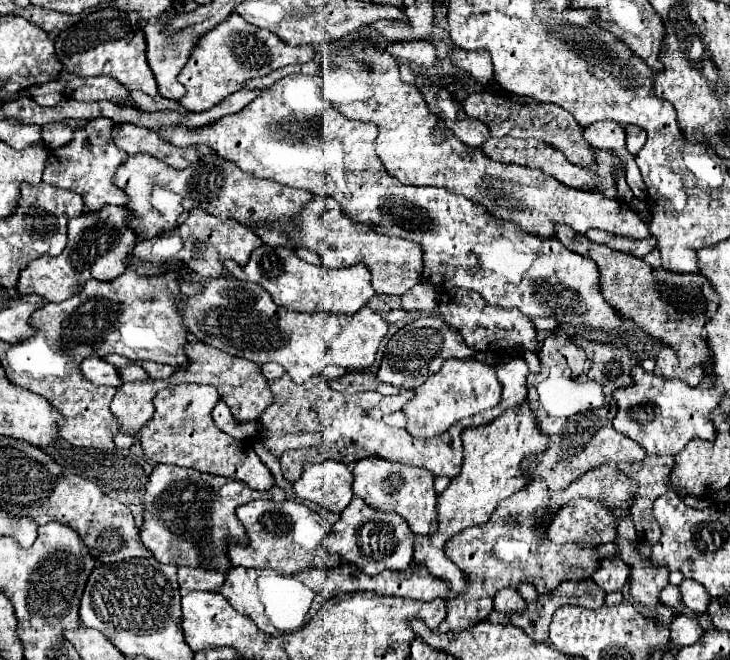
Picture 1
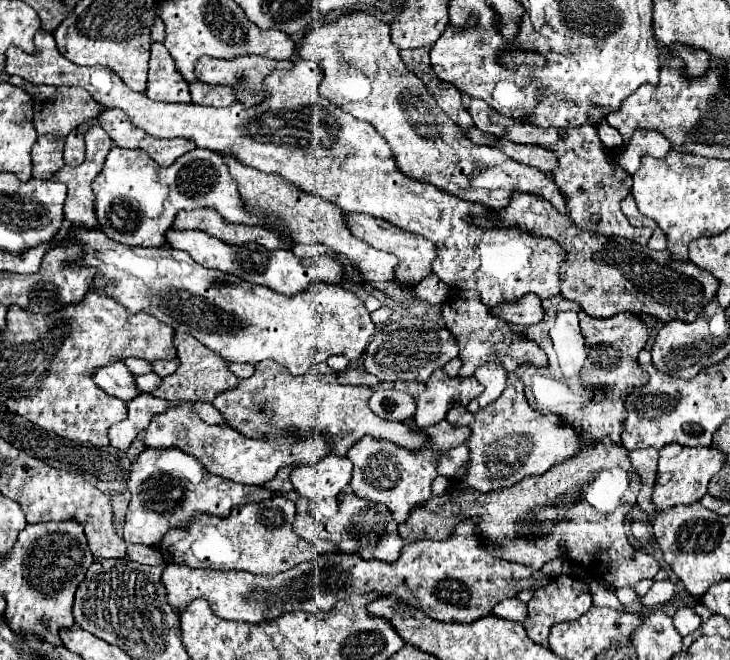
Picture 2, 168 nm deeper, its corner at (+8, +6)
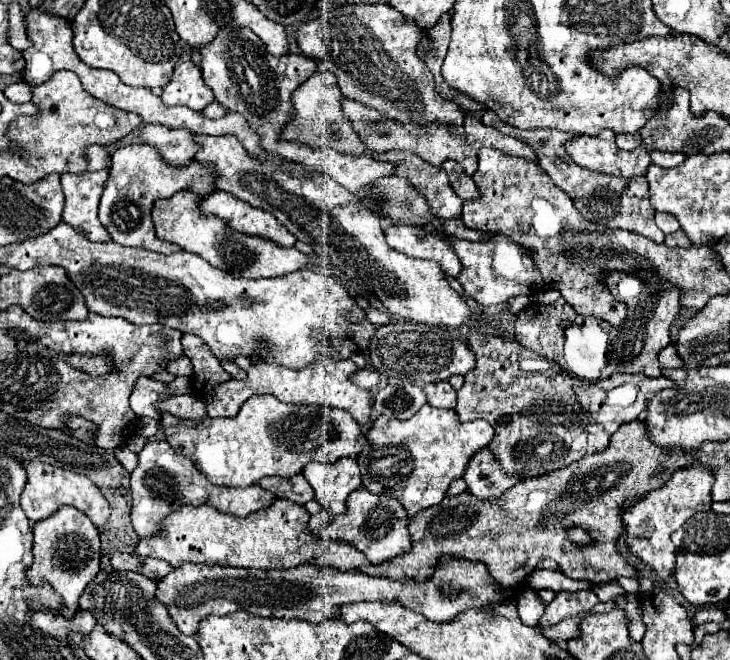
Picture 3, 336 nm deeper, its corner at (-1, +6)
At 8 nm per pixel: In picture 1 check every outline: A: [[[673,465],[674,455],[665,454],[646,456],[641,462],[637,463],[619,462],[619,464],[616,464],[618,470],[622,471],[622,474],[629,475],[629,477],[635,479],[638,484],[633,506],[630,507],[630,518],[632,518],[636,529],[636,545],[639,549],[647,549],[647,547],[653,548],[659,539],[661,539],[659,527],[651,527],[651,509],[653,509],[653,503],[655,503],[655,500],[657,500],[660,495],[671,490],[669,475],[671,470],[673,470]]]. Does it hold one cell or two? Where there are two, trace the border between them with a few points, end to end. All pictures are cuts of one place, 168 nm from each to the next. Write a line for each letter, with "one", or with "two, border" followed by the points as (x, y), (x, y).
A: one

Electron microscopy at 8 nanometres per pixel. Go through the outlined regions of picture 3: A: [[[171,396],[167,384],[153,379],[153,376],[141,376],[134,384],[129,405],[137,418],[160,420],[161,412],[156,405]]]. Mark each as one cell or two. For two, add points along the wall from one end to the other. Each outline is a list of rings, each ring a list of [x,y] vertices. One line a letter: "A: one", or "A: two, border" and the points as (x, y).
A: one

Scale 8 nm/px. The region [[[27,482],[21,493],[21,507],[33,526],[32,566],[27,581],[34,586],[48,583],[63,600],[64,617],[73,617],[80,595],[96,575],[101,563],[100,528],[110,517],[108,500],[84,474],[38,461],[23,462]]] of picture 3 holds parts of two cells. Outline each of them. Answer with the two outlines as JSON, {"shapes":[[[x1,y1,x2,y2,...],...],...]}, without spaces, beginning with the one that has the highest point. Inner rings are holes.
{"shapes":[[[38,461,23,462,23,465,27,471,27,482,21,493,21,507,32,525,46,519,63,506,79,509,90,518,96,528,100,529,108,522,110,517,108,500,86,475]],[[63,506,46,519,33,524,32,566,28,568,27,581,34,586,48,583,63,600,64,617,73,617,79,606,80,595,96,575,101,563,101,537,99,528,85,513,74,507]]]}

